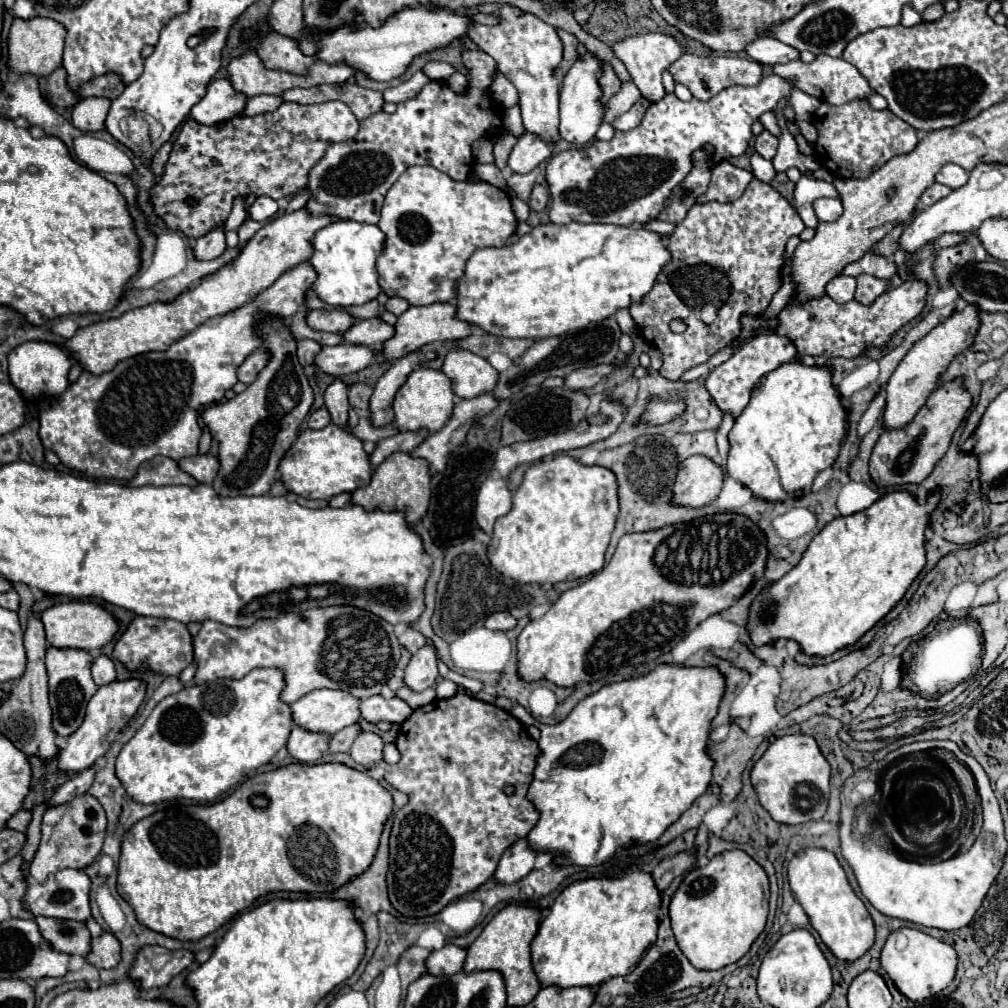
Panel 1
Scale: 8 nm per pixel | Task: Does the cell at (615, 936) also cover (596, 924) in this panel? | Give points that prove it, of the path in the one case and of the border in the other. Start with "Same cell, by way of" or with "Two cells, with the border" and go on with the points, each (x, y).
Same cell, by way of (607, 925)

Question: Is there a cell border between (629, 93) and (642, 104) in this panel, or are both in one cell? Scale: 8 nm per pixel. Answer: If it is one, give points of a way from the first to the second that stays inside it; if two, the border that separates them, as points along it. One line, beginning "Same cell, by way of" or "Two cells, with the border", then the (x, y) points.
Two cells, with the border (611, 124), (617, 117), (619, 117), (619, 115), (622, 115), (623, 113), (629, 111), (629, 109), (642, 96)

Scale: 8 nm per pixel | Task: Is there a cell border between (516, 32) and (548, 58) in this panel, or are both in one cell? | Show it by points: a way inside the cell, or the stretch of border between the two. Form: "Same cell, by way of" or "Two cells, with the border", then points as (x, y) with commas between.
Same cell, by way of (539, 58)

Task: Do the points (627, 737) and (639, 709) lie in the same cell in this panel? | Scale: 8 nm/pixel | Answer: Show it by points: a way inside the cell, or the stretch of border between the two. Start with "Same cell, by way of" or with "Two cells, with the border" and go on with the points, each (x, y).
Same cell, by way of (628, 723)

